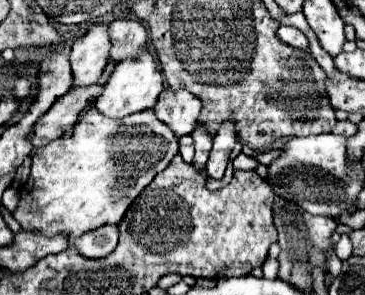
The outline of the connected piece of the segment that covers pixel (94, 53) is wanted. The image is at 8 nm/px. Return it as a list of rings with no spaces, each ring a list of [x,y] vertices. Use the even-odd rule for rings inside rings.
[[[100,23],[90,25],[88,33],[74,41],[70,53],[72,79],[74,79],[72,87],[90,87],[100,79],[106,67],[108,47],[110,47],[108,25]]]

